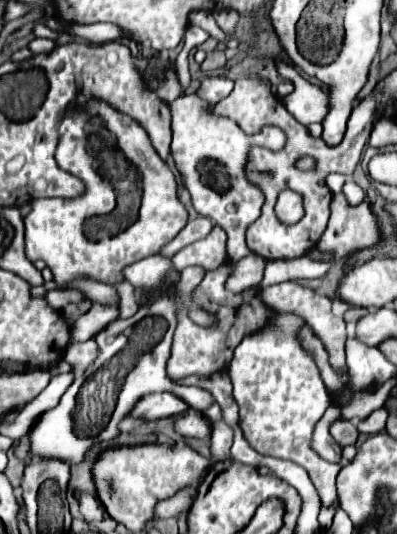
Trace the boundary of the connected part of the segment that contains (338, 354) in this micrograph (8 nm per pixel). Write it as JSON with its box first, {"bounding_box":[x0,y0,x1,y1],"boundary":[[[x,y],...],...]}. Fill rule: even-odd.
{"bounding_box":[262,282,346,368],"boundary":[[[280,282],[280,284],[274,284],[274,286],[268,286],[262,290],[262,300],[268,304],[268,306],[274,306],[276,310],[280,312],[292,312],[300,318],[304,318],[306,324],[310,324],[314,328],[314,332],[324,340],[328,352],[330,352],[330,362],[338,368],[346,366],[346,356],[344,356],[344,340],[346,340],[346,324],[340,316],[334,316],[332,314],[332,302],[330,298],[326,296],[320,296],[316,294],[314,290],[306,288],[306,286],[300,286],[296,282]]]}

